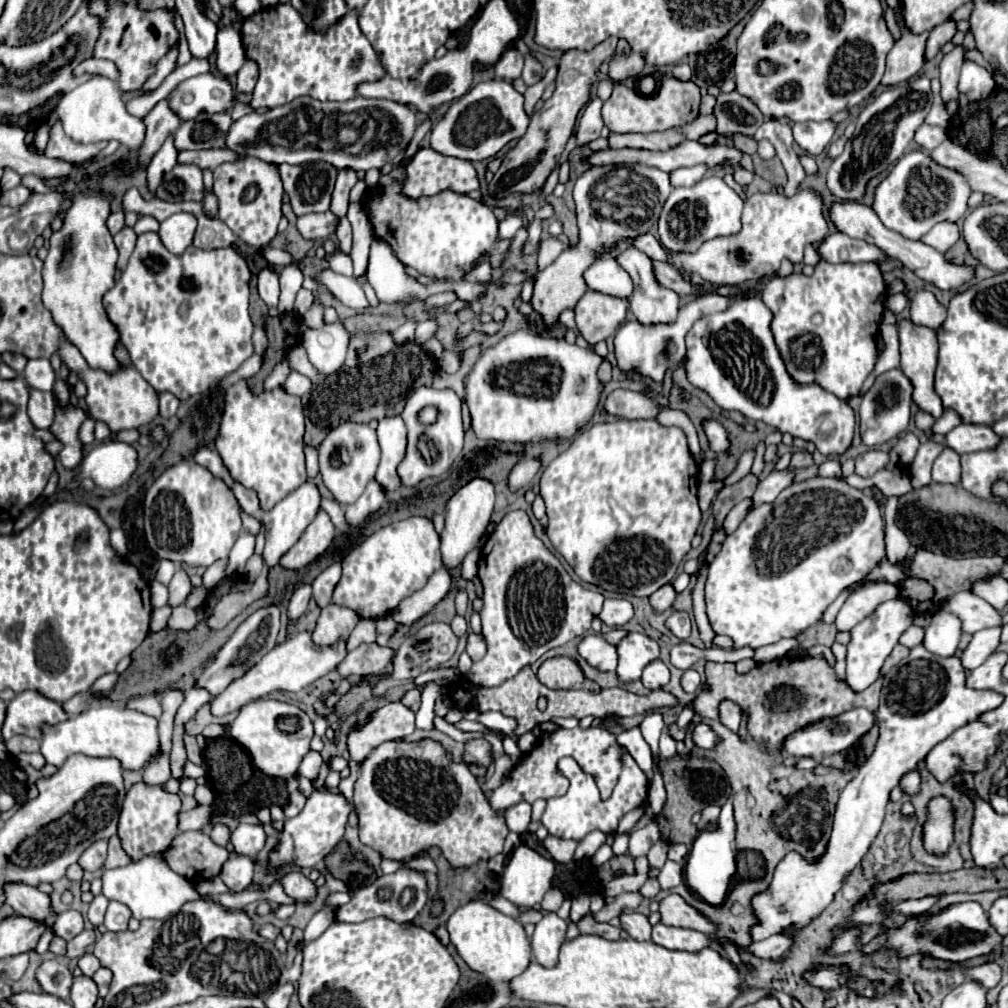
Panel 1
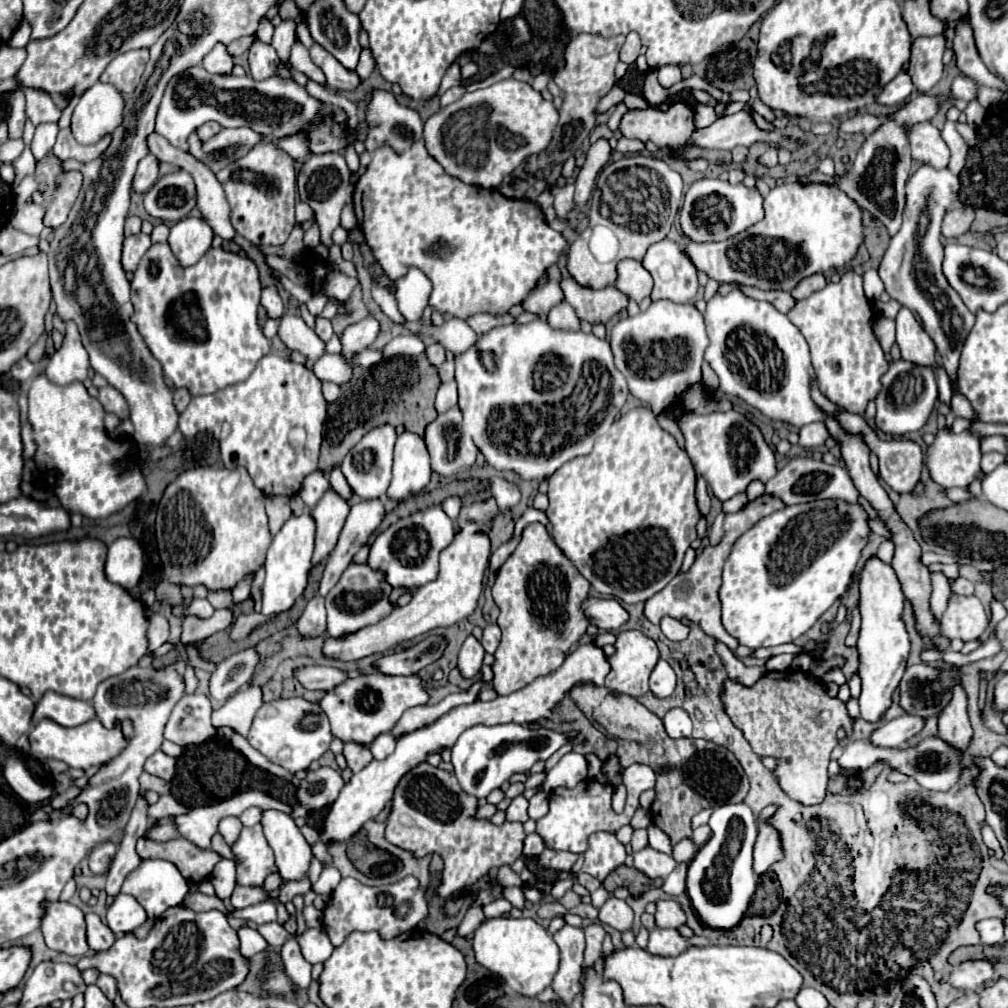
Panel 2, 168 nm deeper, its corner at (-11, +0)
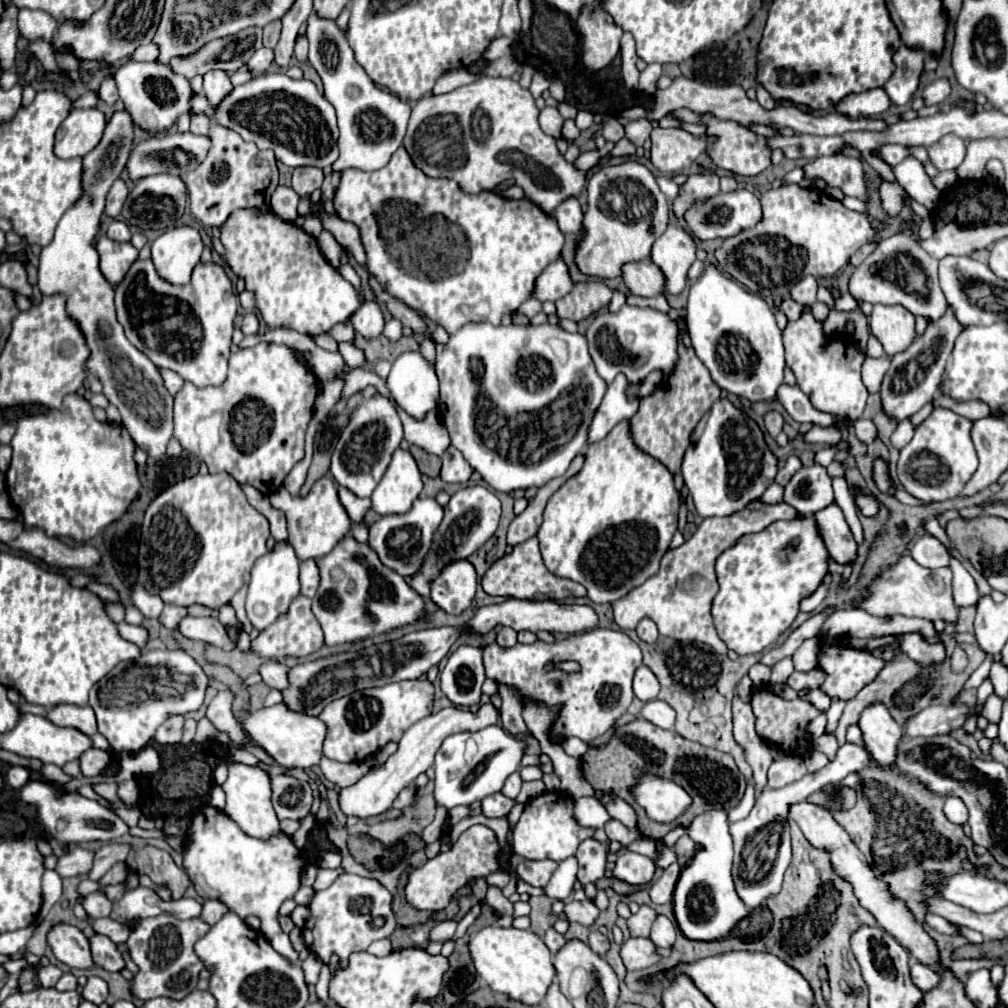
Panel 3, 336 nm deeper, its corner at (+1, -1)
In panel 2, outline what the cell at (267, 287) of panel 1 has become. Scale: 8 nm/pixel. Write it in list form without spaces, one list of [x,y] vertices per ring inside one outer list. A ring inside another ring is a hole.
[[[271,284],[271,286],[263,288],[261,304],[265,306],[269,318],[279,318],[279,316],[283,316],[283,312],[285,312],[285,302],[283,302],[283,298],[281,298],[281,294],[279,294],[279,286],[277,286],[277,284]]]

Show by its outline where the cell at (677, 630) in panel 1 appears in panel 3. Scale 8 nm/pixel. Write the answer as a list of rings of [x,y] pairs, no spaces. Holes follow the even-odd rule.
[[[641,619],[641,621],[639,621],[639,625],[635,627],[635,631],[637,631],[639,639],[641,639],[641,641],[645,641],[645,643],[655,643],[655,641],[657,641],[657,637],[659,637],[657,627],[655,627],[655,623],[653,623],[651,619]]]

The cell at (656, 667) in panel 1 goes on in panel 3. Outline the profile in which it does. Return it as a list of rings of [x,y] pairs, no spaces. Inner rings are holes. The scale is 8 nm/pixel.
[[[641,665],[635,671],[635,679],[633,679],[633,691],[641,701],[653,701],[659,695],[659,681],[653,675],[653,671],[645,665]]]

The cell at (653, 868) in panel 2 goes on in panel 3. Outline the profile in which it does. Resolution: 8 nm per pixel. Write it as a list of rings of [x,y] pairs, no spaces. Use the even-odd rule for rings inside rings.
[[[625,851],[615,861],[613,877],[631,885],[647,885],[653,879],[655,871],[657,871],[657,865],[649,857]]]

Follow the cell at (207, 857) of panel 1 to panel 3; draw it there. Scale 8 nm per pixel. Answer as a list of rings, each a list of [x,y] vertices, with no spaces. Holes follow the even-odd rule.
[[[143,847],[139,851],[131,851],[125,865],[131,871],[147,875],[155,885],[167,887],[173,899],[181,899],[185,889],[191,885],[187,873],[173,863],[171,855],[157,847]]]

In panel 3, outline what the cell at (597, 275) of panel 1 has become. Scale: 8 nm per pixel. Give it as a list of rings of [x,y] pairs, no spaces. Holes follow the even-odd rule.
[[[651,261],[627,263],[623,267],[623,279],[627,289],[639,297],[665,295],[665,277],[661,269]]]

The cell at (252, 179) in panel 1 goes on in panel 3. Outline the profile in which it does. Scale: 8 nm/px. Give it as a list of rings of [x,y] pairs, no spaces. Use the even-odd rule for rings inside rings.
[[[215,121],[211,123],[209,139],[211,149],[207,151],[205,161],[185,175],[193,217],[209,227],[221,227],[233,209],[257,207],[261,211],[269,211],[269,197],[279,181],[275,155],[271,151],[257,149],[255,143],[243,141],[235,131]]]

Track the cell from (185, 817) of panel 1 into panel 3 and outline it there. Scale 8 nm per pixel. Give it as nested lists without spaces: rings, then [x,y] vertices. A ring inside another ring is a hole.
[[[107,843],[107,845],[103,845],[101,849],[95,851],[95,861],[93,861],[93,867],[91,867],[87,877],[91,881],[99,881],[115,863],[125,861],[129,849],[131,847],[127,843]]]

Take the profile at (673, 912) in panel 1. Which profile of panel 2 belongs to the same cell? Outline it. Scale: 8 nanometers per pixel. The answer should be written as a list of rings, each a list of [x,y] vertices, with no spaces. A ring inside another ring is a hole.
[[[661,900],[657,902],[657,926],[659,928],[679,928],[687,924],[687,914],[677,900]]]

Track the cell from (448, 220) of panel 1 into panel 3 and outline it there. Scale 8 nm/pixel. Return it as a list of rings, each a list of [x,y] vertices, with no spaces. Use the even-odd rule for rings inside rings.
[[[399,147],[391,161],[379,169],[379,171],[359,171],[359,169],[345,169],[341,173],[341,181],[339,181],[339,187],[335,191],[335,197],[333,197],[333,207],[335,207],[335,213],[345,219],[345,221],[351,221],[359,227],[359,235],[361,235],[361,243],[365,247],[365,255],[367,255],[367,269],[369,273],[379,281],[379,285],[383,285],[383,289],[387,293],[391,293],[395,299],[403,301],[407,307],[423,313],[427,319],[435,321],[437,325],[445,327],[447,333],[455,333],[459,331],[465,323],[469,321],[489,321],[493,325],[499,325],[503,315],[513,315],[517,311],[517,307],[527,301],[531,295],[533,295],[533,289],[535,289],[535,279],[539,277],[539,273],[543,273],[543,269],[555,261],[561,253],[561,247],[563,247],[563,233],[559,231],[557,227],[557,221],[553,217],[549,217],[547,213],[543,213],[533,201],[529,199],[519,199],[519,201],[511,201],[511,199],[505,199],[493,191],[483,191],[483,193],[477,193],[477,195],[471,195],[471,193],[465,193],[457,181],[451,181],[451,179],[431,179],[427,177],[425,173],[421,173],[413,163],[411,163],[411,157],[407,155],[405,147]],[[413,201],[417,203],[419,209],[425,209],[427,213],[437,213],[437,215],[421,215],[417,211],[417,207],[413,205]]]

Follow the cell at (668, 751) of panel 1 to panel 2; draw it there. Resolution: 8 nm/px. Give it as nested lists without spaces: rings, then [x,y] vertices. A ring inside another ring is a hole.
[[[681,708],[669,710],[663,724],[671,738],[689,738],[691,736],[691,720],[689,720],[687,712]]]

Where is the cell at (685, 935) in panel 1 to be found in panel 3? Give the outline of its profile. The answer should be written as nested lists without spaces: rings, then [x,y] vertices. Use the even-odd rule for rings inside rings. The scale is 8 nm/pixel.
[[[631,937],[631,939],[627,939],[621,945],[619,955],[621,955],[623,965],[627,967],[627,971],[647,969],[647,967],[657,965],[661,961],[661,957],[655,951],[653,941],[651,939],[643,939],[643,937],[637,937],[637,939]]]

